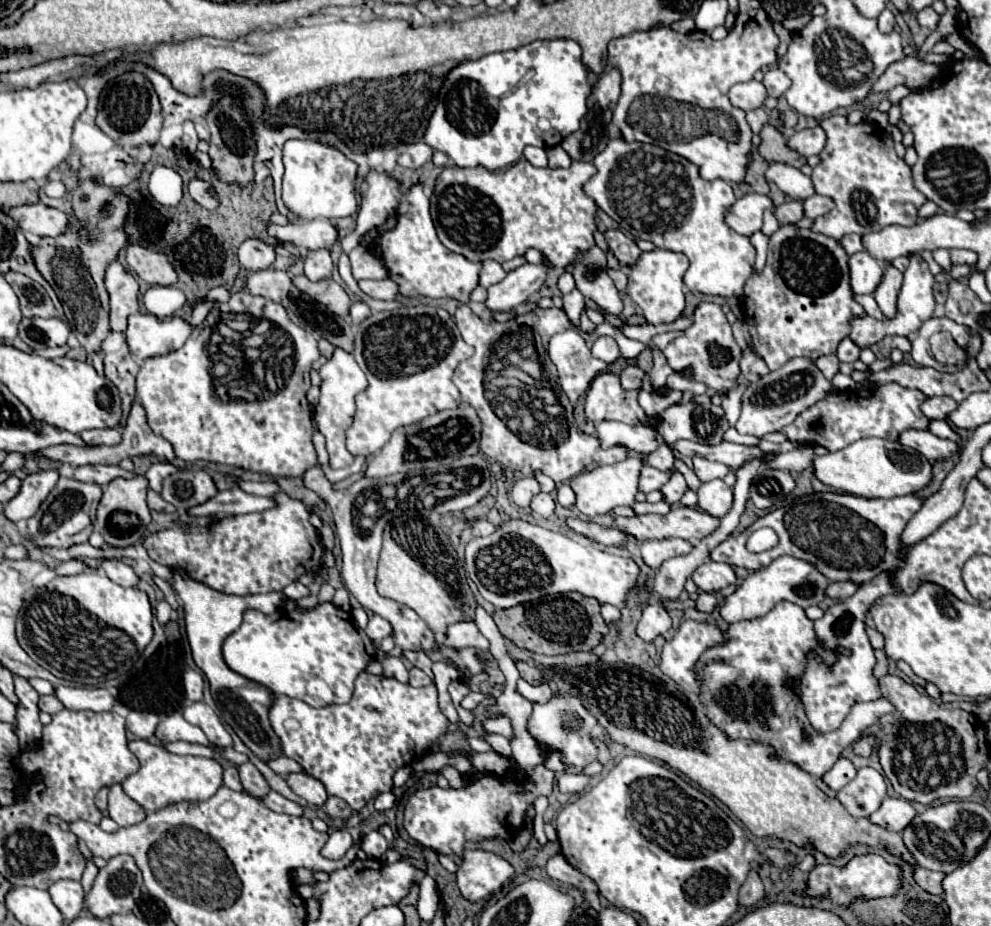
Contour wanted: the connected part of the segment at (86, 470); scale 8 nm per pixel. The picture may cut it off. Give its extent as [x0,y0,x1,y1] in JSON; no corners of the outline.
[75,466,135,486]

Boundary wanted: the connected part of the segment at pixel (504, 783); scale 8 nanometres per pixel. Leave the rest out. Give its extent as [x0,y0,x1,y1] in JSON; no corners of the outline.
[403,764,553,856]

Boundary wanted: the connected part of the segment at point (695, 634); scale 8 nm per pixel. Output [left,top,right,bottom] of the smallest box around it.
[659,620,725,694]

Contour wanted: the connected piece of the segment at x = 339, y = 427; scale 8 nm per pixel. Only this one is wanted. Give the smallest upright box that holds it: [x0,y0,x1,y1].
[313,348,369,468]

